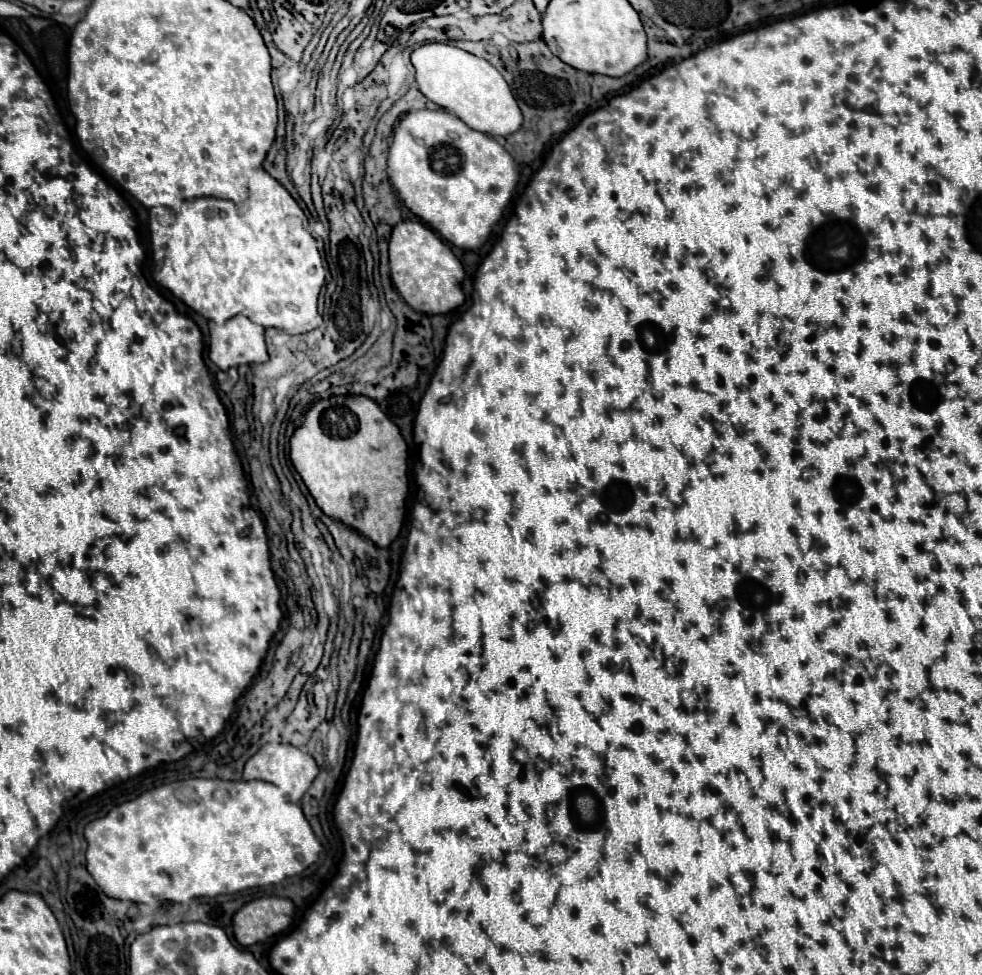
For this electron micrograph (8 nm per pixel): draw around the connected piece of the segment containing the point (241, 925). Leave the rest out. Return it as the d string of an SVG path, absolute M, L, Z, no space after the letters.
M257 898L233 914L233 934L241 946L263 942L289 928L293 902L287 898Z

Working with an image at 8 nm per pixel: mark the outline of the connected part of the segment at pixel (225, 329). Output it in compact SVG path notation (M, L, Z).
M243 314L229 318L221 326L209 322L209 334L209 358L221 370L267 360L263 326L251 322Z

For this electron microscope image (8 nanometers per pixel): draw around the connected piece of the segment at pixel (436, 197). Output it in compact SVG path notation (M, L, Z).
M417 110L401 118L389 144L387 174L403 204L463 250L475 250L489 238L519 180L513 158L493 136L471 130L445 110Z

